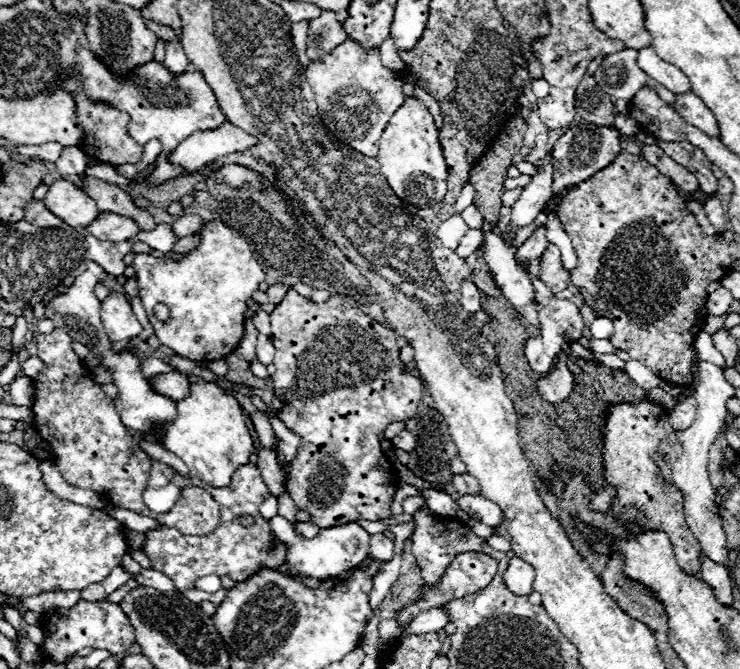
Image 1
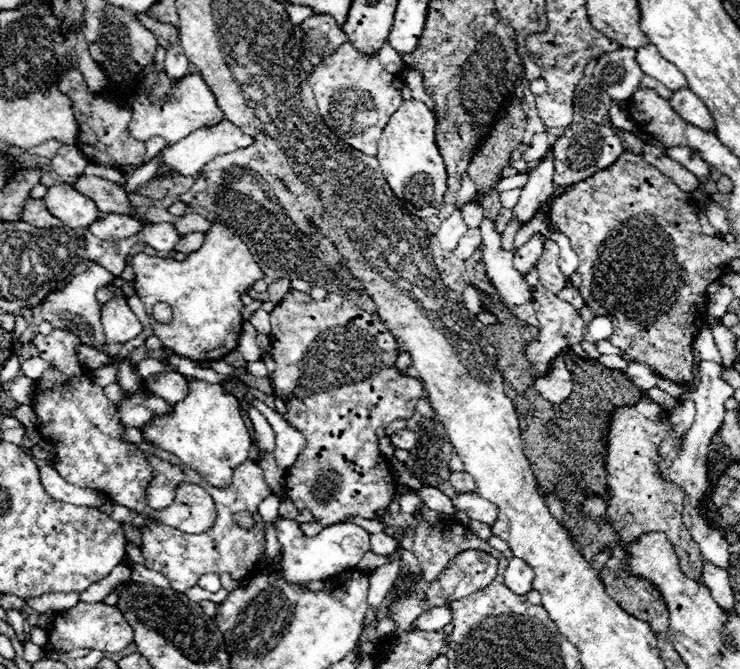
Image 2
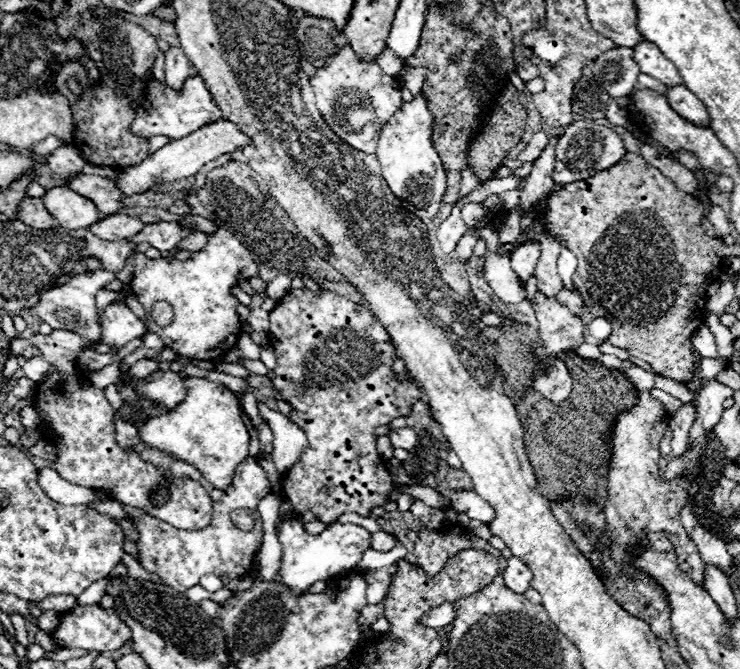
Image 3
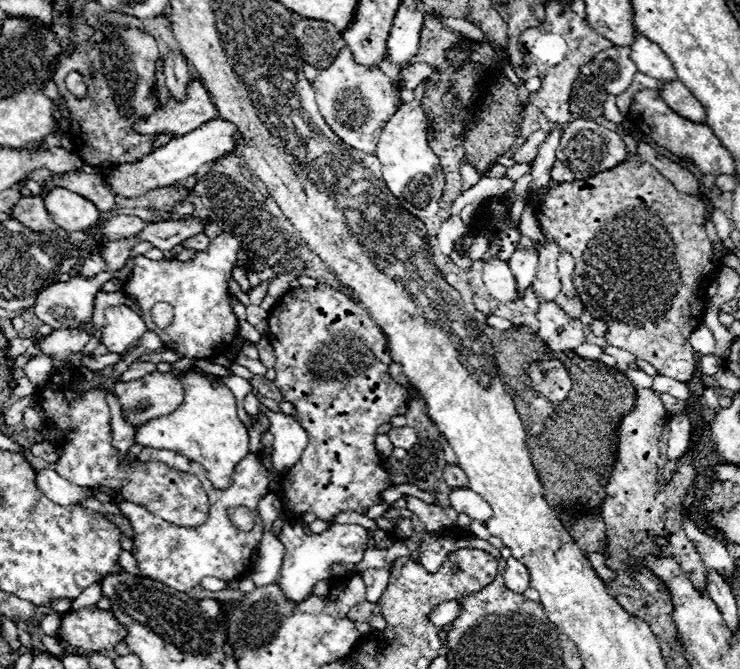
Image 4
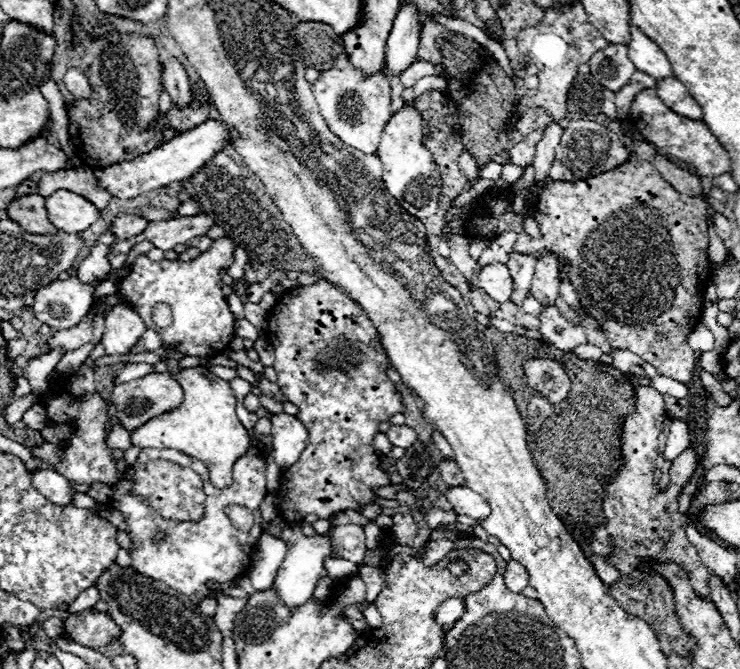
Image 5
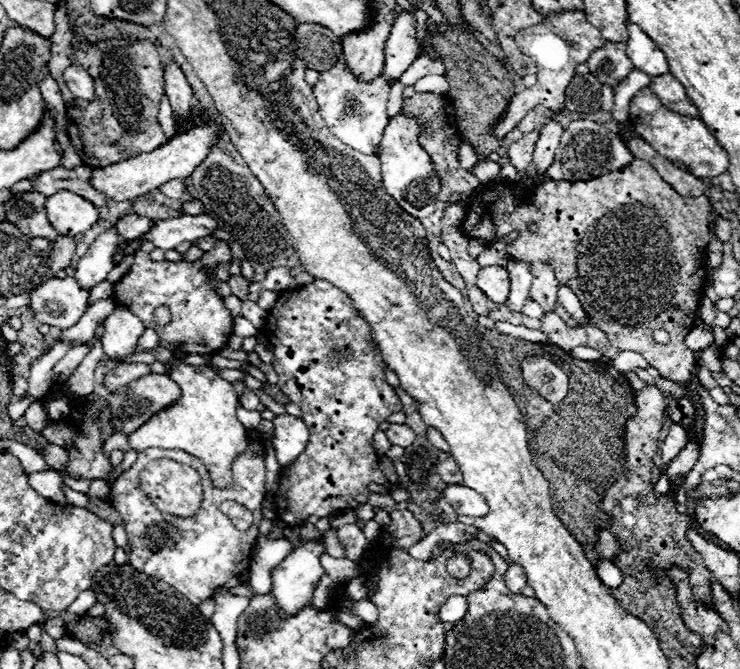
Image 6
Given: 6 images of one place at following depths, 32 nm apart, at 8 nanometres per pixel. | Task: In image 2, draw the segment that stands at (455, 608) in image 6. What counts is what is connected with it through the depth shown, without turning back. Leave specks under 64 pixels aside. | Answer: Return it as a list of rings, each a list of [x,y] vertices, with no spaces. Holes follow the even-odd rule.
[[[444,604],[444,606],[424,612],[414,624],[420,630],[442,630],[450,622],[452,622],[452,610],[450,610],[450,604]]]

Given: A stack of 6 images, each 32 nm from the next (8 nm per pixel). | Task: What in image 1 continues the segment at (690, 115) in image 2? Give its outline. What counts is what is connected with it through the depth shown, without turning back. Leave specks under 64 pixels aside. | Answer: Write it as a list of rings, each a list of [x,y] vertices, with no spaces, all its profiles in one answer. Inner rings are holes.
[[[692,92],[690,94],[676,94],[676,100],[672,106],[684,118],[684,122],[688,122],[688,124],[704,130],[706,134],[718,138],[720,132],[718,132],[716,118],[696,94],[692,94]]]

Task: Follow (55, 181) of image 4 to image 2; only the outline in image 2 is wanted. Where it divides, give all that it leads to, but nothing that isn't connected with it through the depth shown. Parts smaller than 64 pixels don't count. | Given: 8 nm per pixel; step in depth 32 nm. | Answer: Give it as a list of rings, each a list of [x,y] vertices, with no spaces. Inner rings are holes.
[[[80,174],[72,186],[80,194],[92,198],[96,202],[98,210],[104,214],[130,214],[130,210],[132,210],[128,204],[126,192],[110,180]]]

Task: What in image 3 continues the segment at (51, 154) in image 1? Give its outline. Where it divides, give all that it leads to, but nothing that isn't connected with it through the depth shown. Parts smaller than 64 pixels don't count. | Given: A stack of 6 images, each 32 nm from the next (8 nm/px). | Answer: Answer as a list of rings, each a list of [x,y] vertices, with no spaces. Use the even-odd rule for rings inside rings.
[[[49,136],[46,140],[38,143],[31,149],[33,153],[38,155],[50,155],[53,151],[63,145],[63,143],[54,136]]]

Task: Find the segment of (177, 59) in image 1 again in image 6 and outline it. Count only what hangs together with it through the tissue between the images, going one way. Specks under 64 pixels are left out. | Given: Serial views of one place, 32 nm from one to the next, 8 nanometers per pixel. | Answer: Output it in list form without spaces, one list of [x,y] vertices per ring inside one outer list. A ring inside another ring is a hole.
[[[170,62],[164,70],[164,78],[166,78],[166,96],[170,100],[172,112],[176,116],[188,118],[192,114],[192,102],[196,102],[196,100],[194,100],[194,94],[190,90],[182,70],[178,68],[178,64]]]

